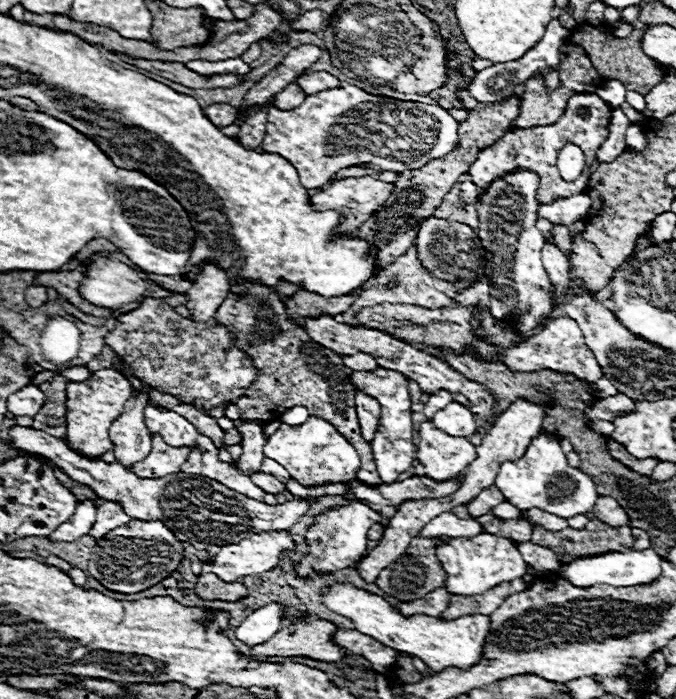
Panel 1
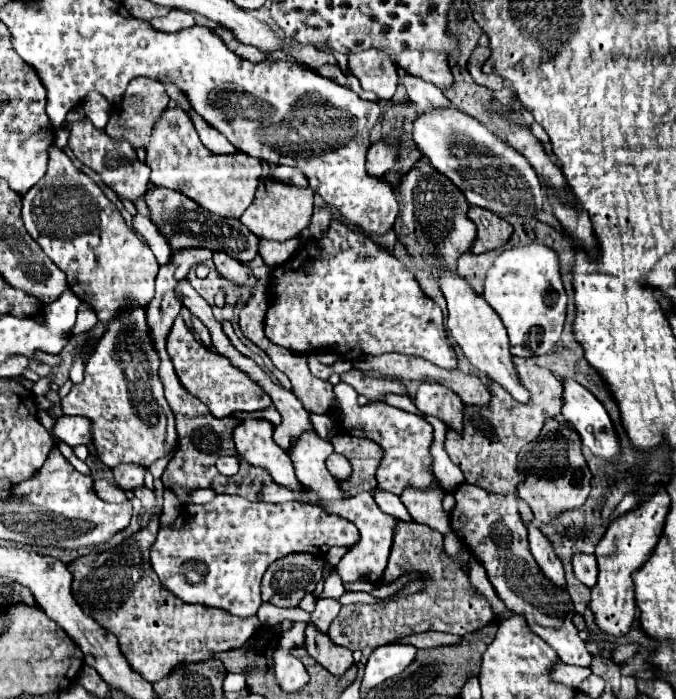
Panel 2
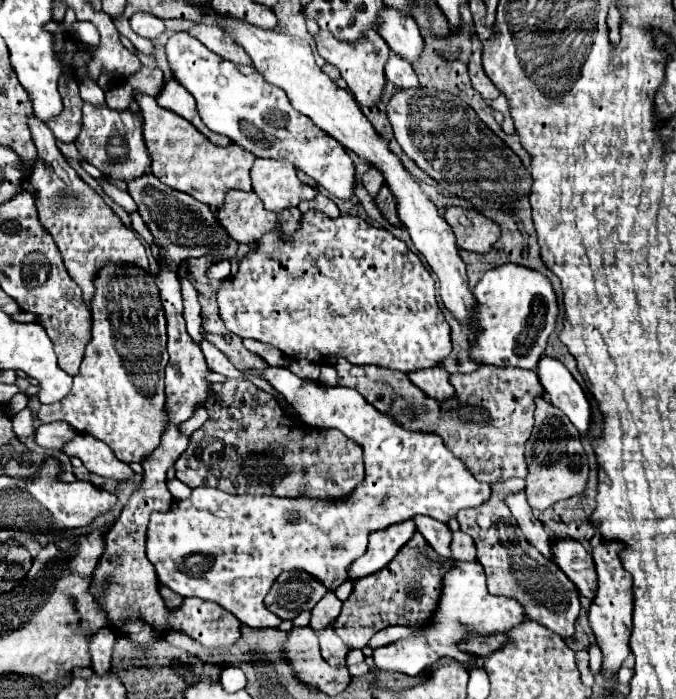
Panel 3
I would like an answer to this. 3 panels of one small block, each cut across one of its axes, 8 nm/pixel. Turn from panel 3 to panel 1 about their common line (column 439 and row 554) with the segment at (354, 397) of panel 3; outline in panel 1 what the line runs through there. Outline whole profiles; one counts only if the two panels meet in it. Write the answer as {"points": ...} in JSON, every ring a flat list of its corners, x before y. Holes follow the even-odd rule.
{"points":[[486,532,474,538,446,538,436,548,436,556,446,570,444,588,450,594,460,594,460,596,482,594,484,590,500,586,504,582,512,582,526,572,526,562,522,560,522,554,514,546,514,542]]}

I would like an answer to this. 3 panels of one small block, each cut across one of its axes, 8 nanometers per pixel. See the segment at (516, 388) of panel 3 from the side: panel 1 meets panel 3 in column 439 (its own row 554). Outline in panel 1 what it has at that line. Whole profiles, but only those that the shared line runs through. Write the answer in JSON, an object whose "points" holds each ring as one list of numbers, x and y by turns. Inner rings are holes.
{"points":[[416,538,416,540,412,540,410,546,406,548,406,552,378,574,376,586,400,602,412,602,412,600,424,598,428,592,440,588,444,584,446,572,436,558,438,542,440,542,440,538]]}

